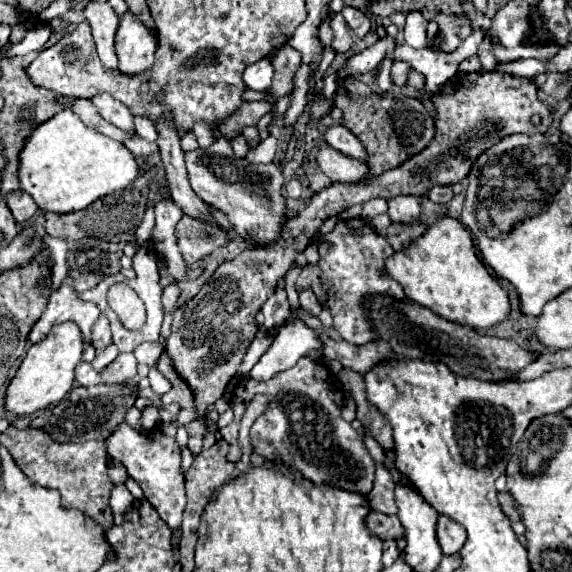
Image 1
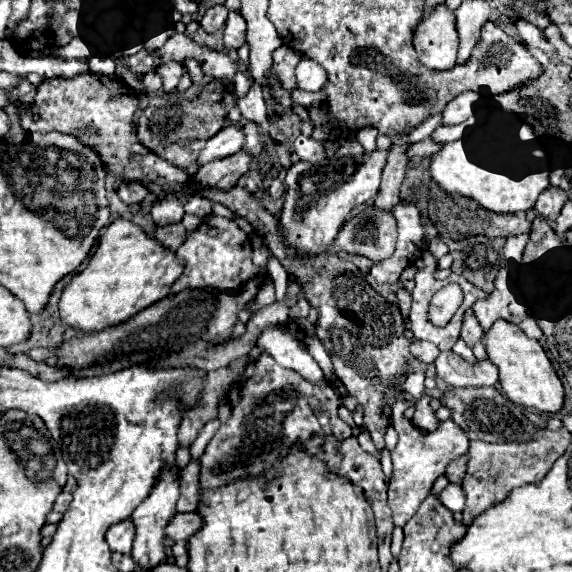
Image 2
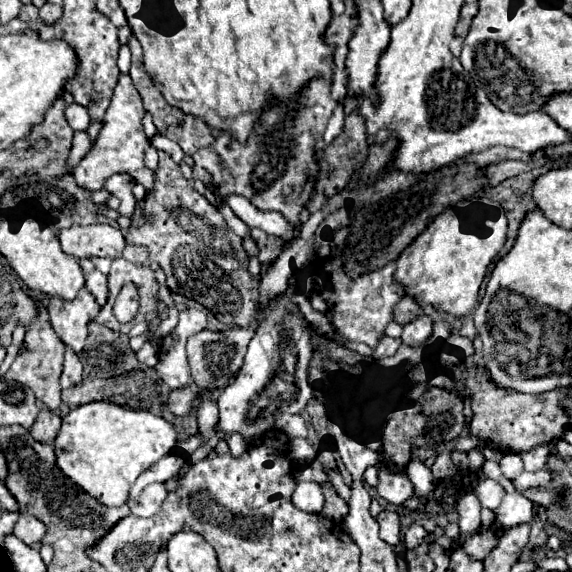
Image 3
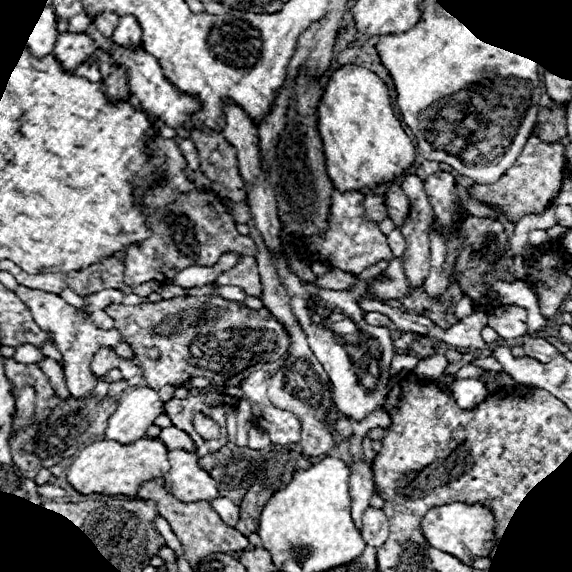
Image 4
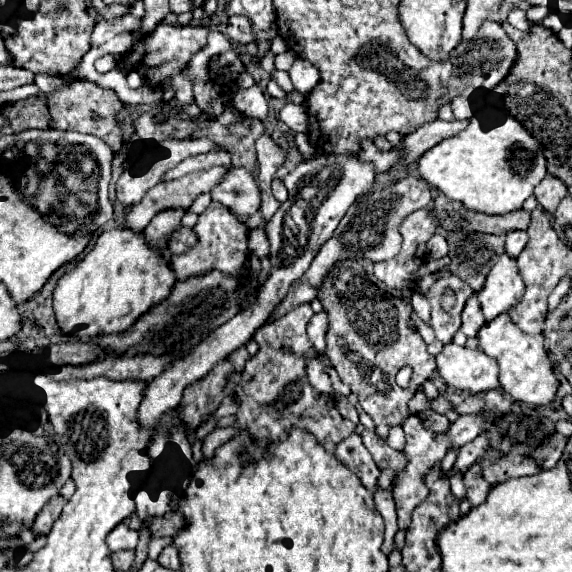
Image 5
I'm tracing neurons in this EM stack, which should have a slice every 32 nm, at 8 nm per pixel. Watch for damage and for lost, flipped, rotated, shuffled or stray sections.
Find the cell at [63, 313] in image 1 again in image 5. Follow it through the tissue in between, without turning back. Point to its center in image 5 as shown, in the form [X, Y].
[503, 289]

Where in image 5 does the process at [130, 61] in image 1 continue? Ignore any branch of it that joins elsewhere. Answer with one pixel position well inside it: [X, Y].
[432, 17]

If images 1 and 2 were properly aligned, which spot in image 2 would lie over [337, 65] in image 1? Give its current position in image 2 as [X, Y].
[234, 65]

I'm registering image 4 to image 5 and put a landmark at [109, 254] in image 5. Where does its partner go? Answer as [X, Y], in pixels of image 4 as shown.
[390, 139]

